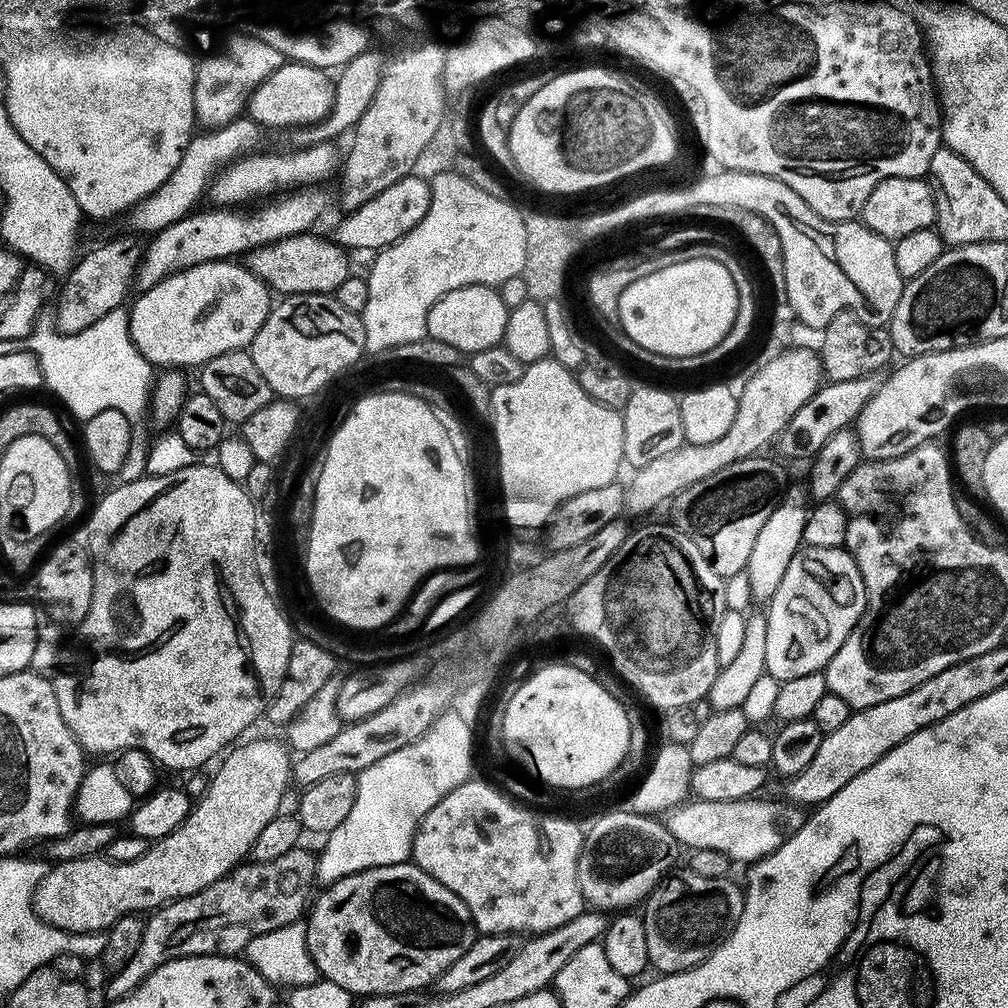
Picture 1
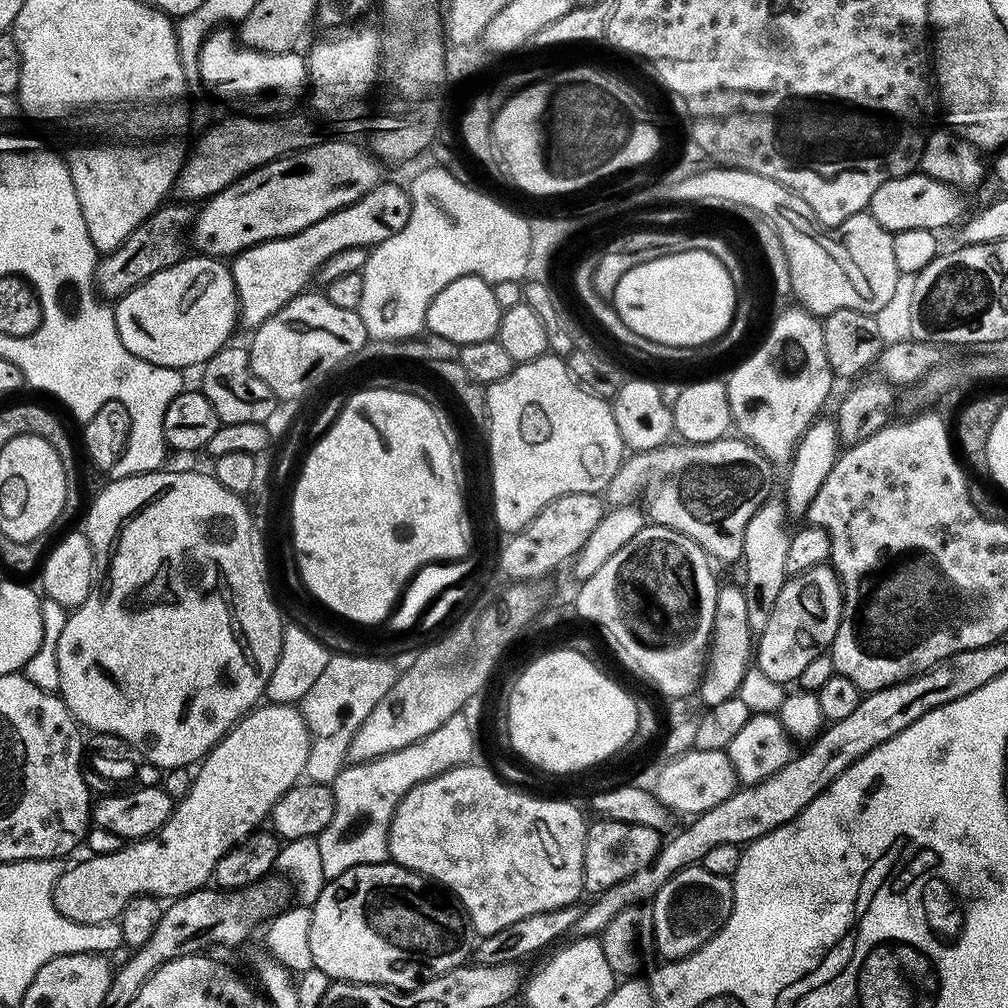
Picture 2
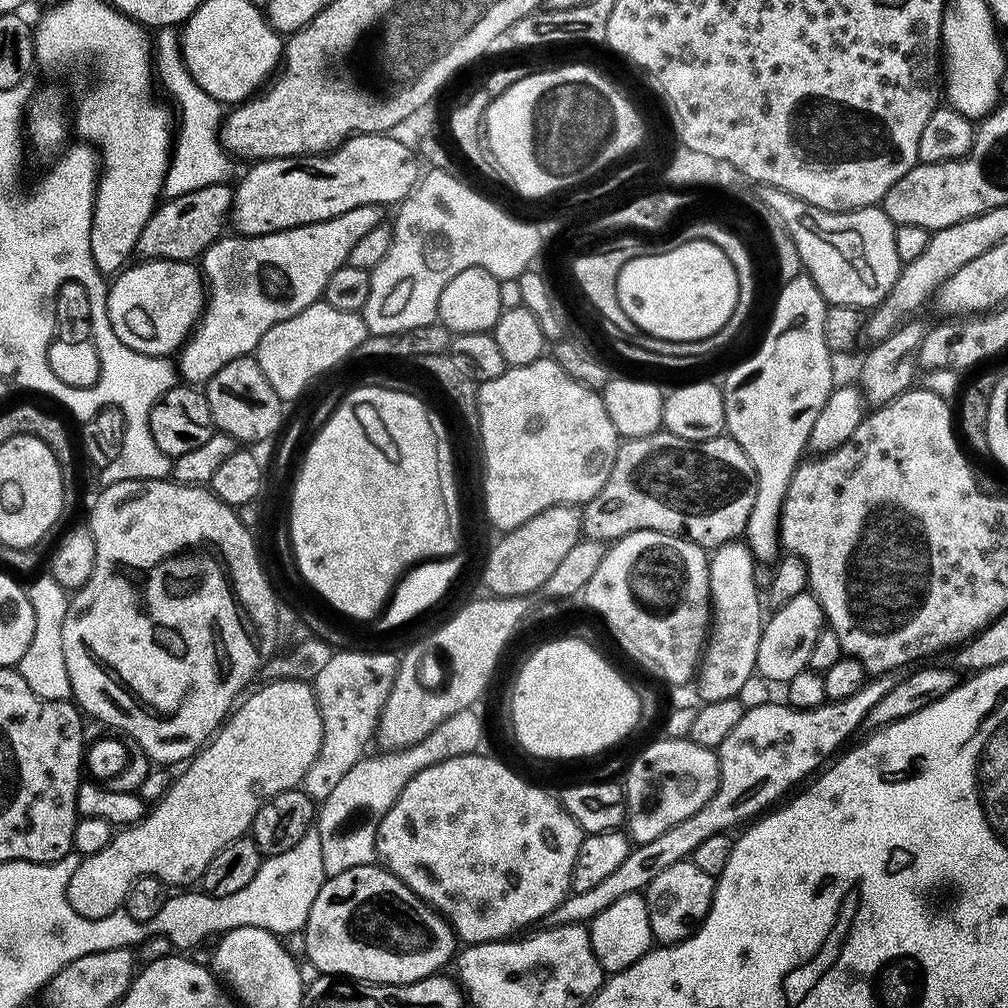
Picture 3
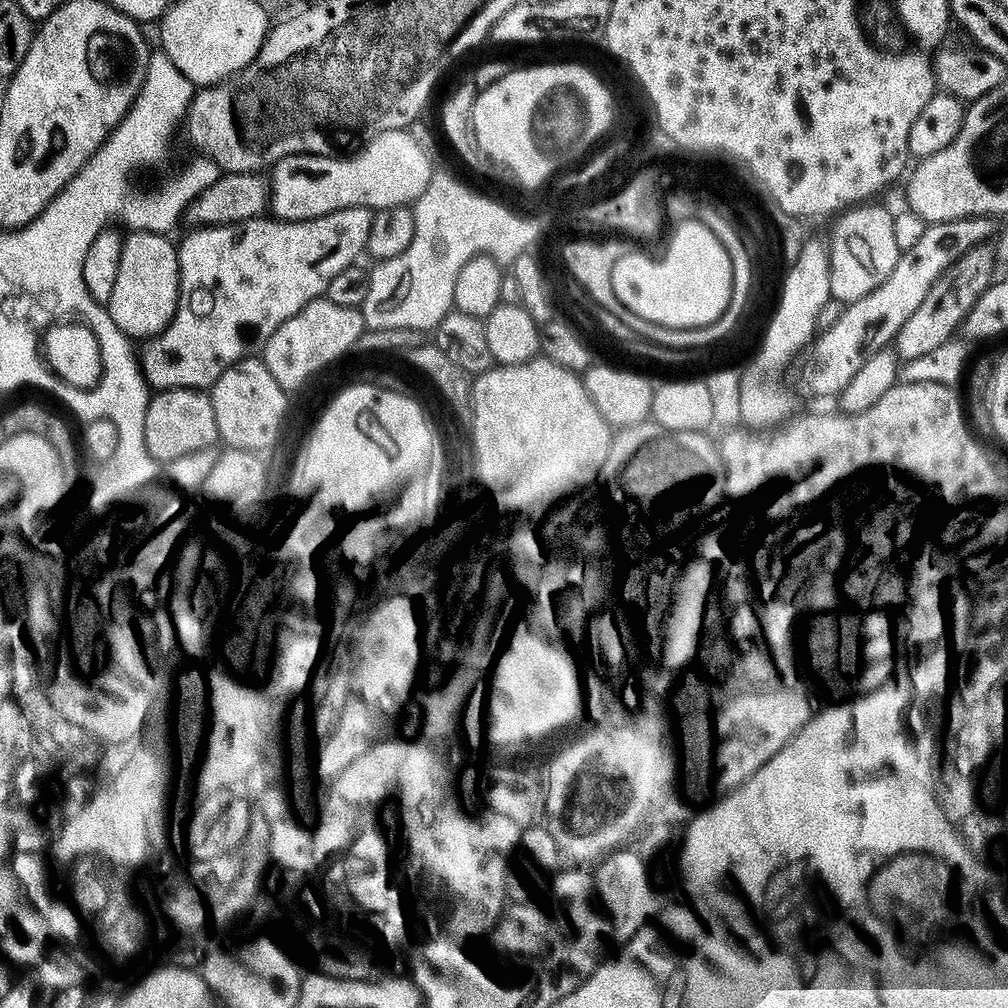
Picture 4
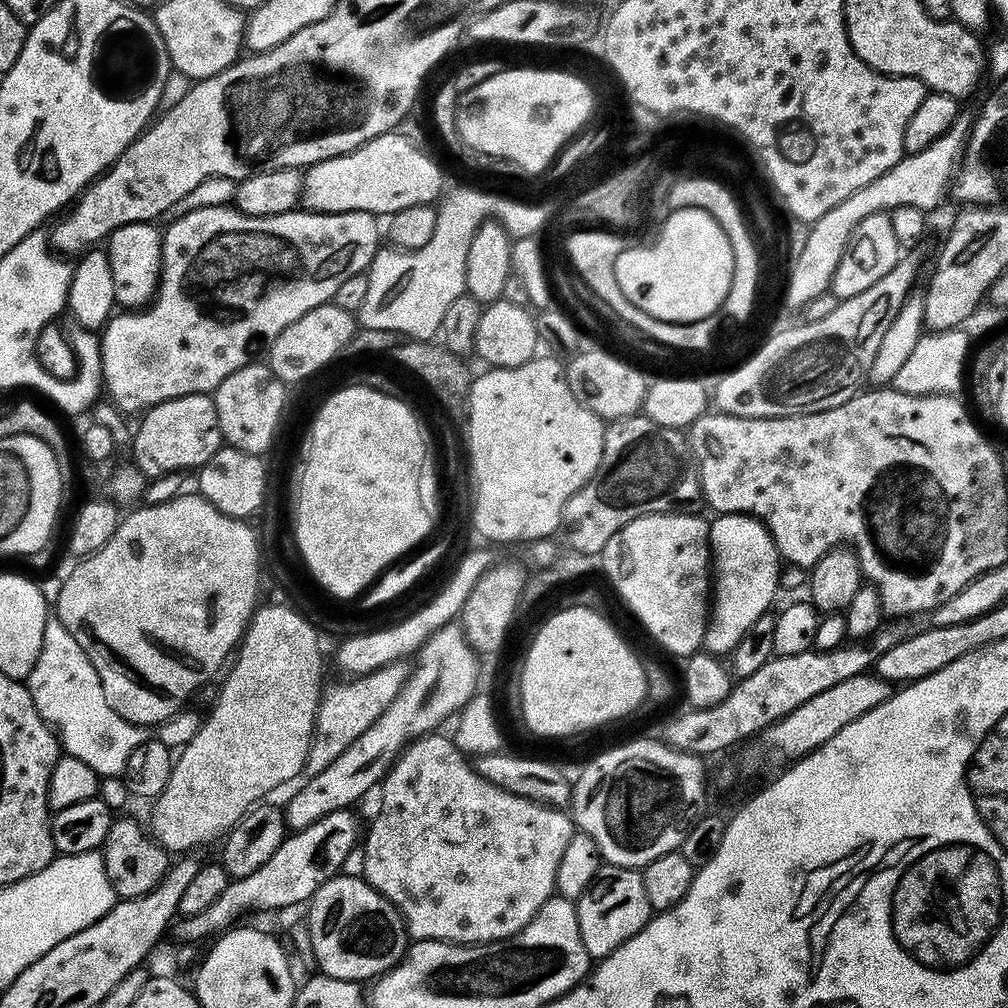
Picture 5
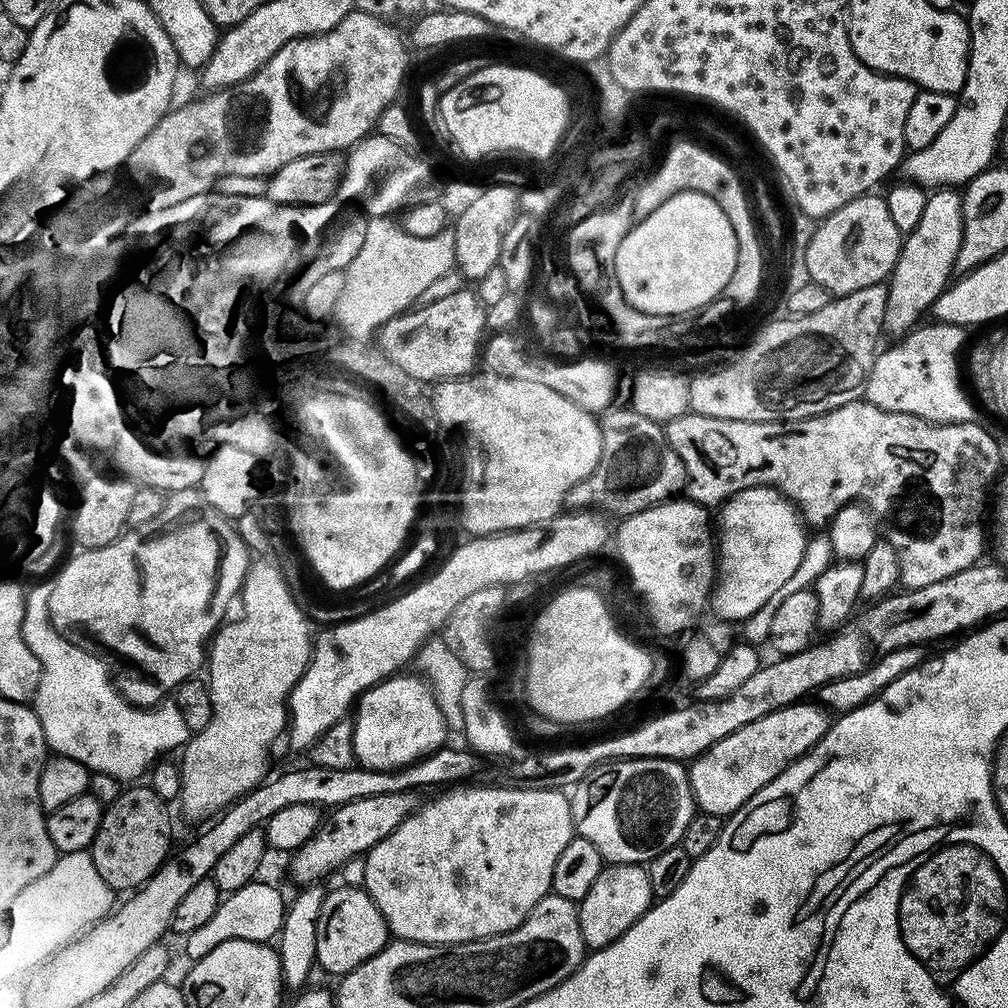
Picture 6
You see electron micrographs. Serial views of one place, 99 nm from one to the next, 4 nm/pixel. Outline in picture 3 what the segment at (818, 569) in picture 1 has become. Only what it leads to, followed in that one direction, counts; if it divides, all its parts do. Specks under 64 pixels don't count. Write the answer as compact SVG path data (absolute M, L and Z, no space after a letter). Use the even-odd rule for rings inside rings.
M808 590L790 598L790 602L779 605L773 612L776 613L769 620L767 617L760 630L755 675L769 682L787 682L809 667L808 659L820 640L820 631L825 631L826 621L820 603Z

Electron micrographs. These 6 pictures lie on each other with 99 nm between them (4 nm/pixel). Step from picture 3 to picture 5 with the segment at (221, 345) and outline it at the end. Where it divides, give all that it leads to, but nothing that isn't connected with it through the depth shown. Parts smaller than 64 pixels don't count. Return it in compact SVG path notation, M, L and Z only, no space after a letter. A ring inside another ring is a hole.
M215 204L214 206L206 206L205 208L195 208L189 212L180 212L177 215L177 220L167 229L166 227L162 232L162 243L160 245L160 286L154 297L154 299L147 306L139 310L124 310L119 314L113 315L109 319L108 323L104 325L102 329L102 335L100 336L100 353L102 354L102 374L104 375L104 388L110 395L110 400L113 404L119 408L120 412L124 414L130 414L130 412L136 412L135 414L143 413L145 410L153 408L156 404L166 402L170 398L182 398L183 396L189 396L190 394L212 394L215 393L216 387L223 382L230 374L234 374L234 370L238 370L242 366L253 363L254 358L280 331L283 330L287 324L295 322L299 316L304 316L307 312L315 310L319 304L324 304L333 299L338 290L338 286L342 286L342 282L346 282L346 278L351 276L359 276L367 269L368 265L372 263L373 258L376 257L378 251L378 245L381 243L380 232L376 229L377 217L370 212L309 212L307 210L293 210L286 214L274 214L273 216L247 216L245 212L241 212L239 208L235 206L225 206L223 204Z

